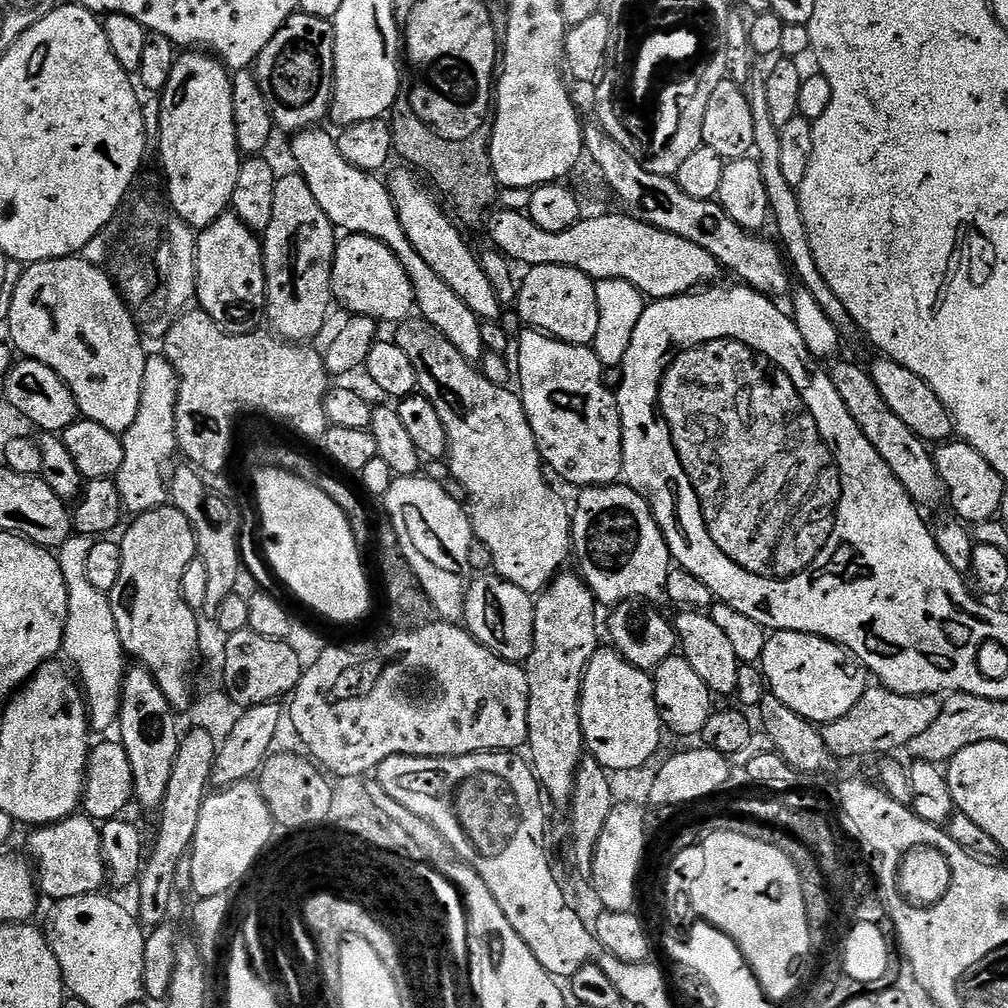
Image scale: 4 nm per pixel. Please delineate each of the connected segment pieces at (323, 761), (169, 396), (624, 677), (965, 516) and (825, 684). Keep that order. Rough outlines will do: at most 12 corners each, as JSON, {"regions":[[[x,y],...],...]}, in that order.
{"regions":[[[456,622],[328,646],[286,715],[333,777],[527,745]],[[149,355],[116,471],[129,513],[165,507],[178,381]],[[611,647],[580,687],[584,747],[605,770],[660,748],[656,685]],[[963,442],[932,452],[951,511],[999,515],[1006,481]],[[772,632],[767,691],[817,726],[850,714],[870,687],[853,652]]]}

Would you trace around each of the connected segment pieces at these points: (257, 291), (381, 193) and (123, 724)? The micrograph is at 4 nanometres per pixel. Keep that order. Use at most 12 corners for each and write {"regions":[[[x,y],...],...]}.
{"regions":[[[235,214],[196,238],[199,307],[234,336],[267,294],[257,233]],[[336,136],[291,137],[295,171],[333,227],[385,244],[417,313],[471,362],[482,321],[406,238],[388,185]],[[143,666],[124,673],[118,740],[135,803],[159,810],[182,732]]]}

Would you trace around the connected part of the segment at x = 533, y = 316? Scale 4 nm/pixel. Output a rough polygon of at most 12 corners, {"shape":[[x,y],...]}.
{"shape":[[528,268],[515,311],[567,344],[598,334],[596,281]]}

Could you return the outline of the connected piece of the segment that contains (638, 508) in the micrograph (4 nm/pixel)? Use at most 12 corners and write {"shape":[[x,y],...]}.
{"shape":[[585,487],[573,553],[597,603],[661,599],[672,559],[647,500]]}

